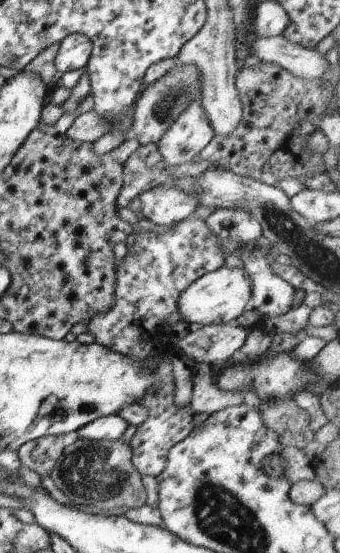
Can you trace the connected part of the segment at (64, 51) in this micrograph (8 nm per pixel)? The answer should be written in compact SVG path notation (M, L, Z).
M73 33L60 43L53 64L58 76L62 73L87 67L90 63L91 42L86 36Z

